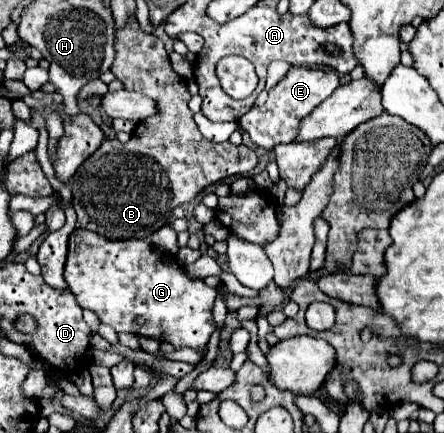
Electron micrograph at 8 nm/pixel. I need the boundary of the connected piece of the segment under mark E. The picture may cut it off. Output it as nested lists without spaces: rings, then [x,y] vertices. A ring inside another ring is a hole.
[[[291,67],[289,73],[279,81],[275,89],[269,91],[269,99],[263,107],[251,107],[241,119],[239,125],[243,131],[249,133],[255,145],[273,151],[279,143],[291,143],[297,135],[299,119],[309,115],[321,101],[325,101],[335,89],[339,87],[339,77],[335,71],[321,71],[321,69],[305,69],[305,67]]]

